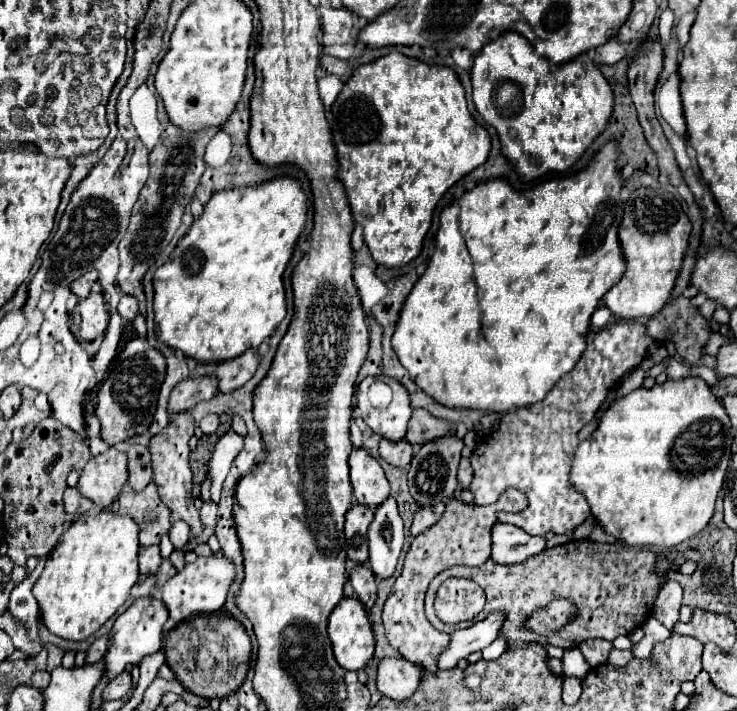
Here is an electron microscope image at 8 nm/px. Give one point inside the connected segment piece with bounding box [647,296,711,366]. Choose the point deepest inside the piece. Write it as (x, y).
(679, 322)

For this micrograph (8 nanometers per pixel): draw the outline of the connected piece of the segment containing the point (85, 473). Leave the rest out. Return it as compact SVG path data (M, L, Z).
M117 448L91 458L81 470L79 492L101 508L109 508L127 482L127 456Z

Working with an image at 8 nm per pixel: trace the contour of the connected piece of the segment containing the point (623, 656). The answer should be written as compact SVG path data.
M615 648L615 650L609 654L609 662L615 664L617 668L625 666L629 660L633 660L633 652L631 652L631 650L617 650L617 648Z

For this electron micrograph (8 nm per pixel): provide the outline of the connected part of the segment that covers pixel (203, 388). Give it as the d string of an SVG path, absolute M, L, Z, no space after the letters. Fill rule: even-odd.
M197 376L181 380L169 398L169 414L187 412L203 400L211 400L219 392L217 376Z

